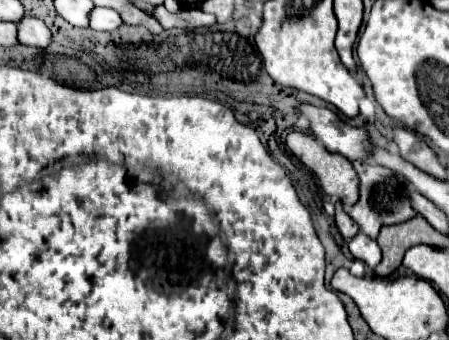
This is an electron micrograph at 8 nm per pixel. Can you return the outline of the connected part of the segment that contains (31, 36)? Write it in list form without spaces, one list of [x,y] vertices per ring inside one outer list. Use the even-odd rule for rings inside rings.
[[[25,16],[23,22],[19,22],[19,42],[25,46],[35,46],[43,50],[51,42],[51,30],[45,26],[43,20]]]

